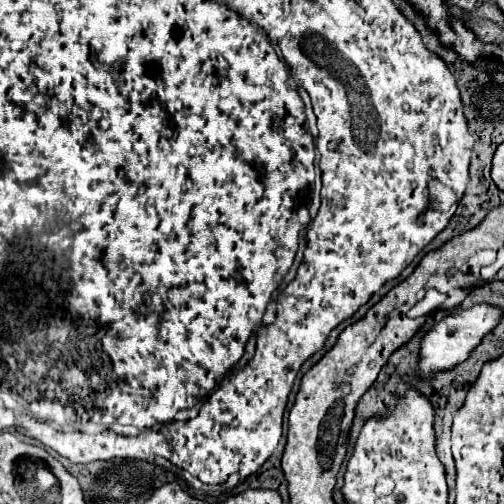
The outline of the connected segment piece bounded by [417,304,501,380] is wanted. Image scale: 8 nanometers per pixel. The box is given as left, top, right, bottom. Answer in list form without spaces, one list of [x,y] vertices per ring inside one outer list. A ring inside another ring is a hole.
[[[479,304],[475,308],[469,310],[453,310],[451,316],[443,318],[441,322],[437,322],[421,340],[421,364],[419,364],[419,376],[421,378],[431,378],[435,372],[439,370],[447,370],[453,368],[455,364],[463,362],[469,352],[481,342],[481,338],[493,330],[499,322],[501,310],[493,308],[489,304]]]

